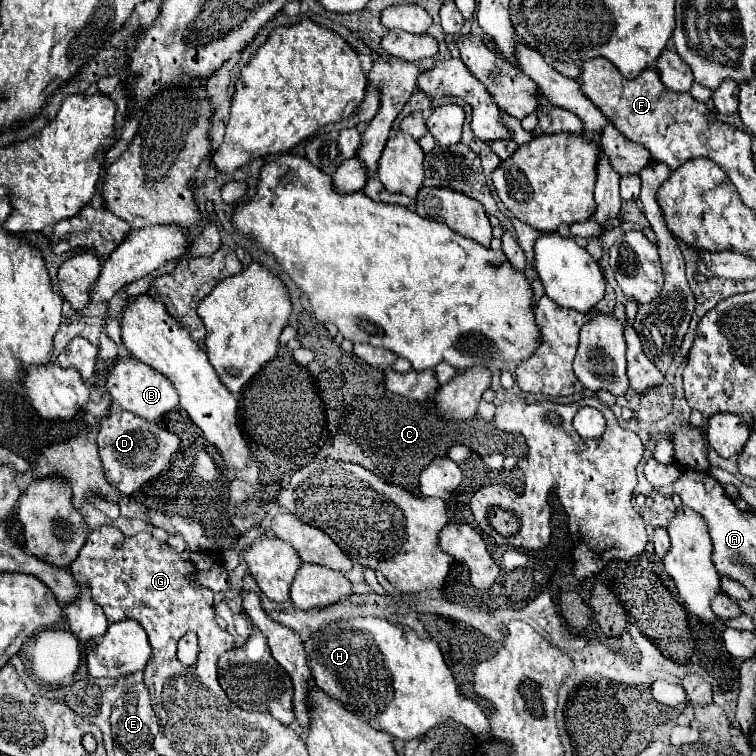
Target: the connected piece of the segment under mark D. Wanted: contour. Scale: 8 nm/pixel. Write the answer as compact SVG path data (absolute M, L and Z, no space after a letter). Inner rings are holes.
M113 412L111 416L103 418L99 424L97 444L99 444L99 454L103 460L107 482L123 494L133 494L145 482L169 470L173 456L181 448L181 442L175 434L161 428L157 422L147 422L131 412Z

